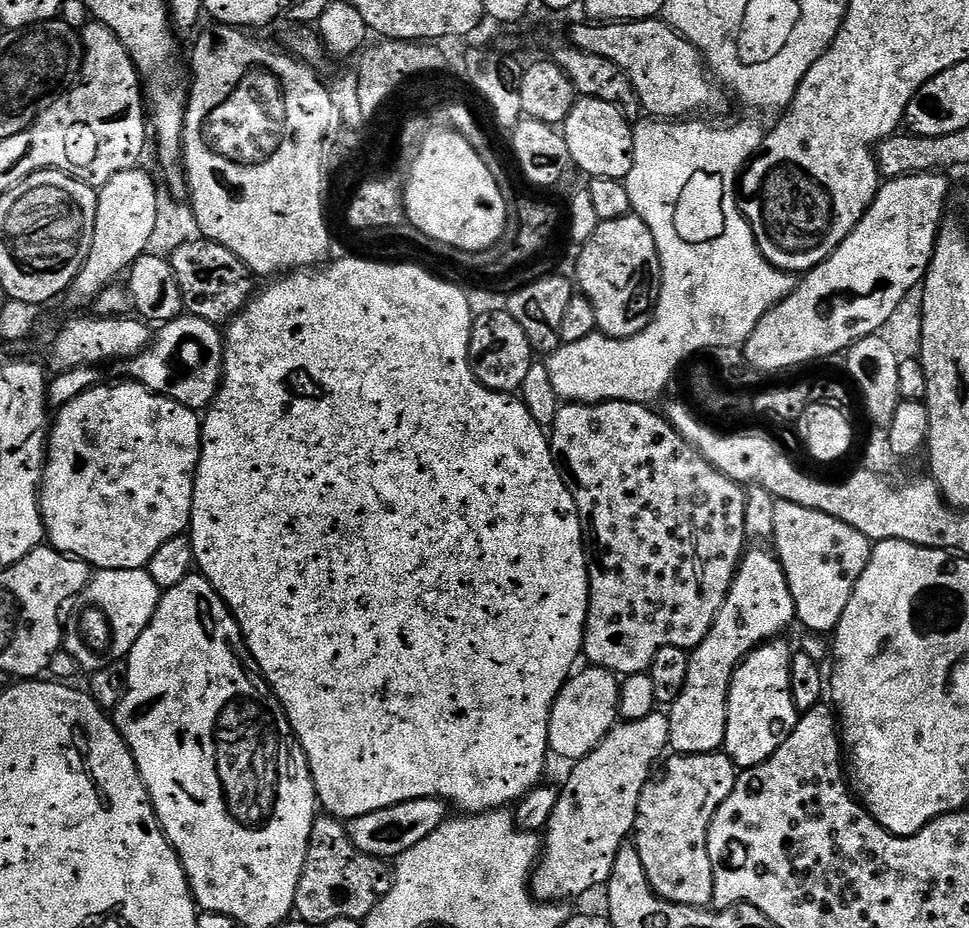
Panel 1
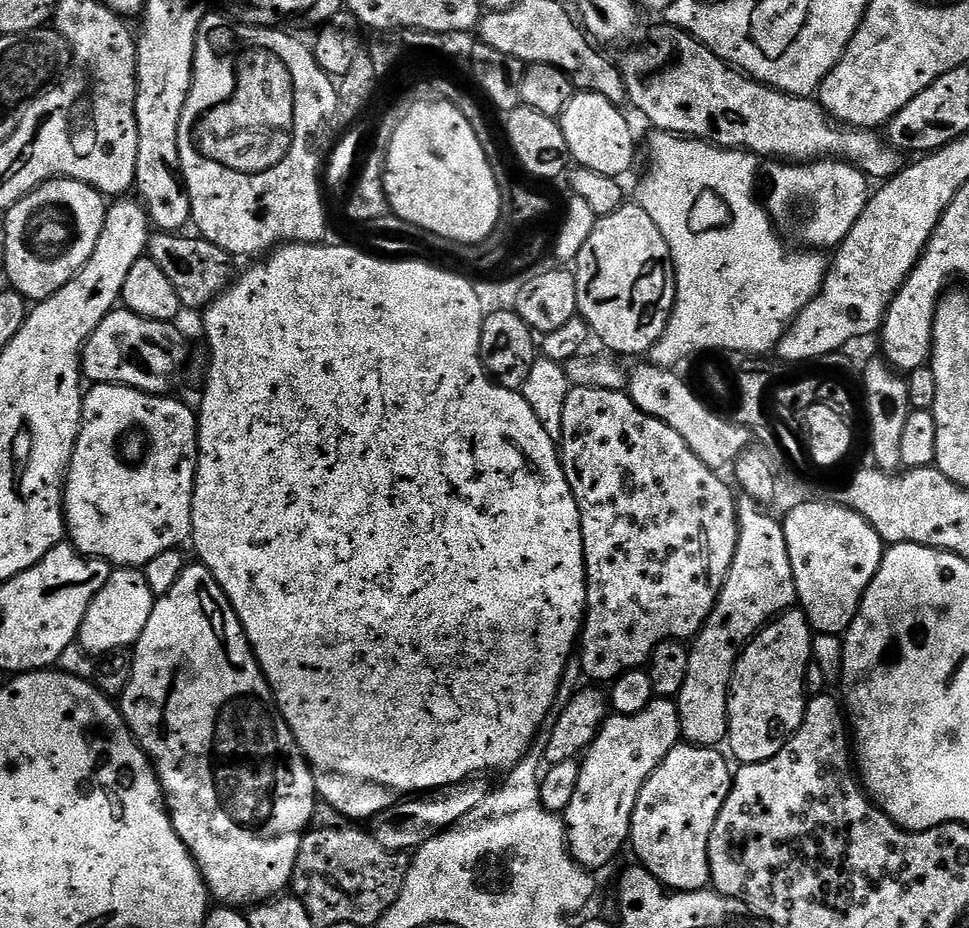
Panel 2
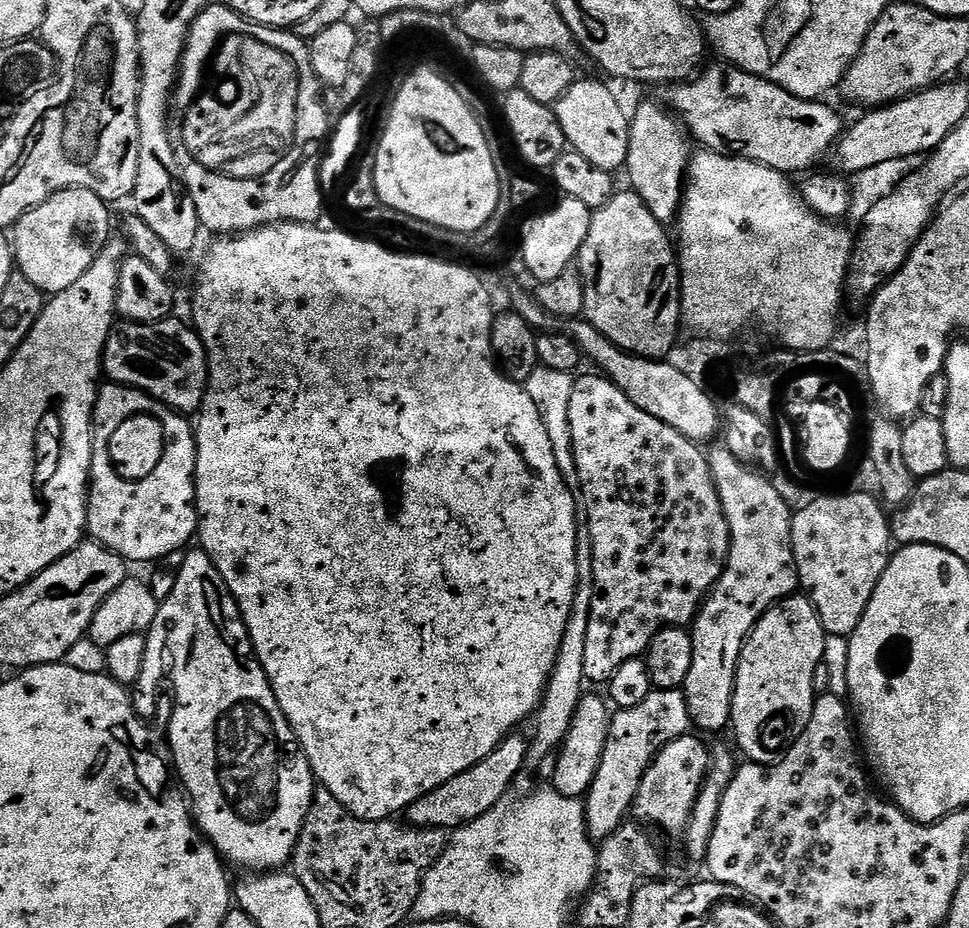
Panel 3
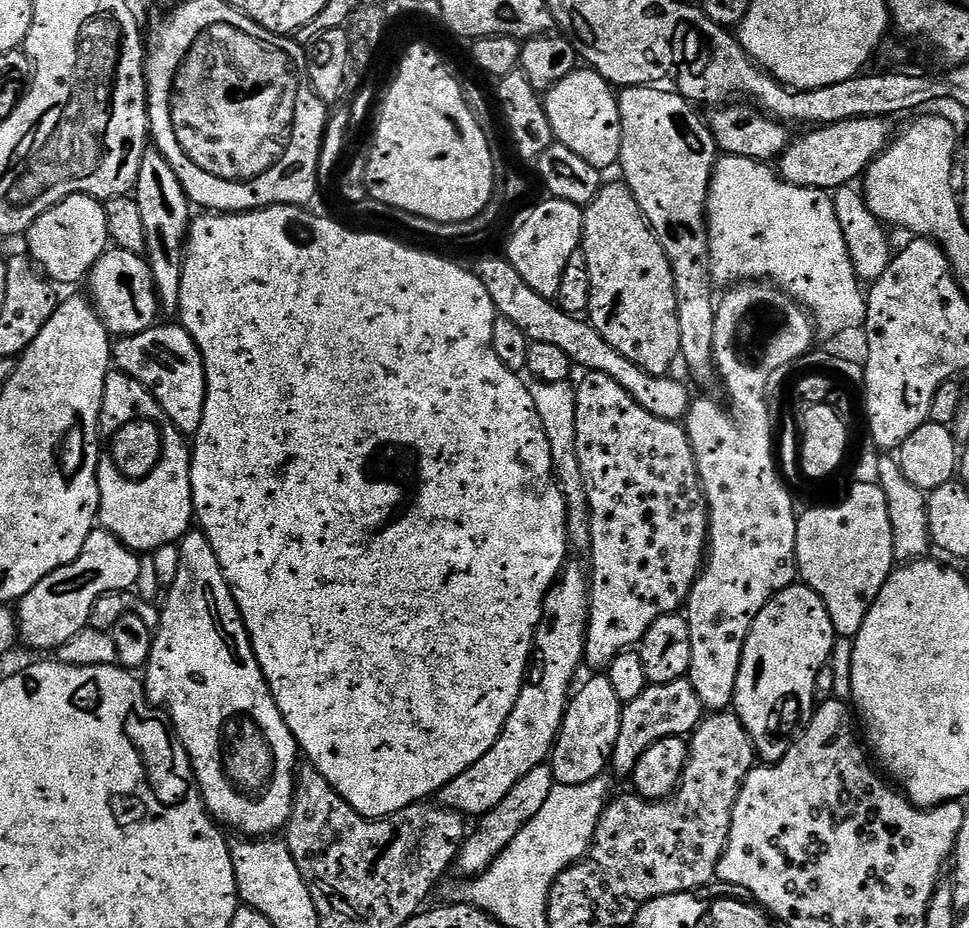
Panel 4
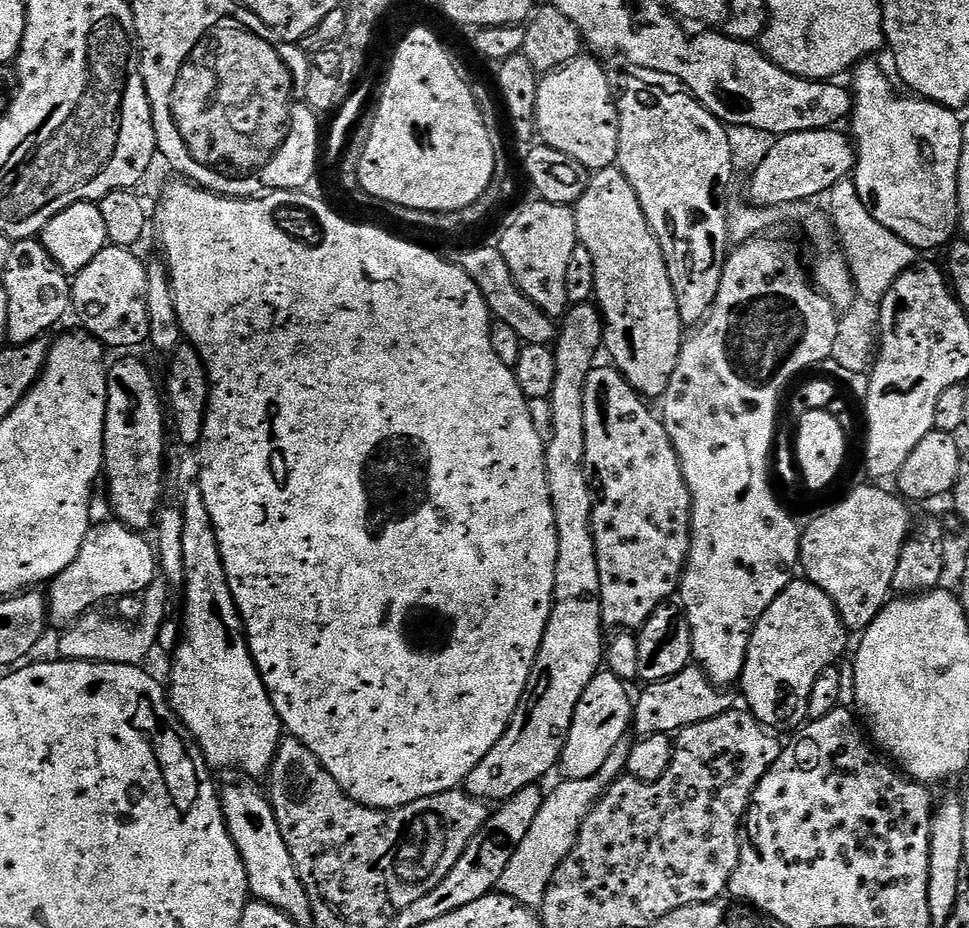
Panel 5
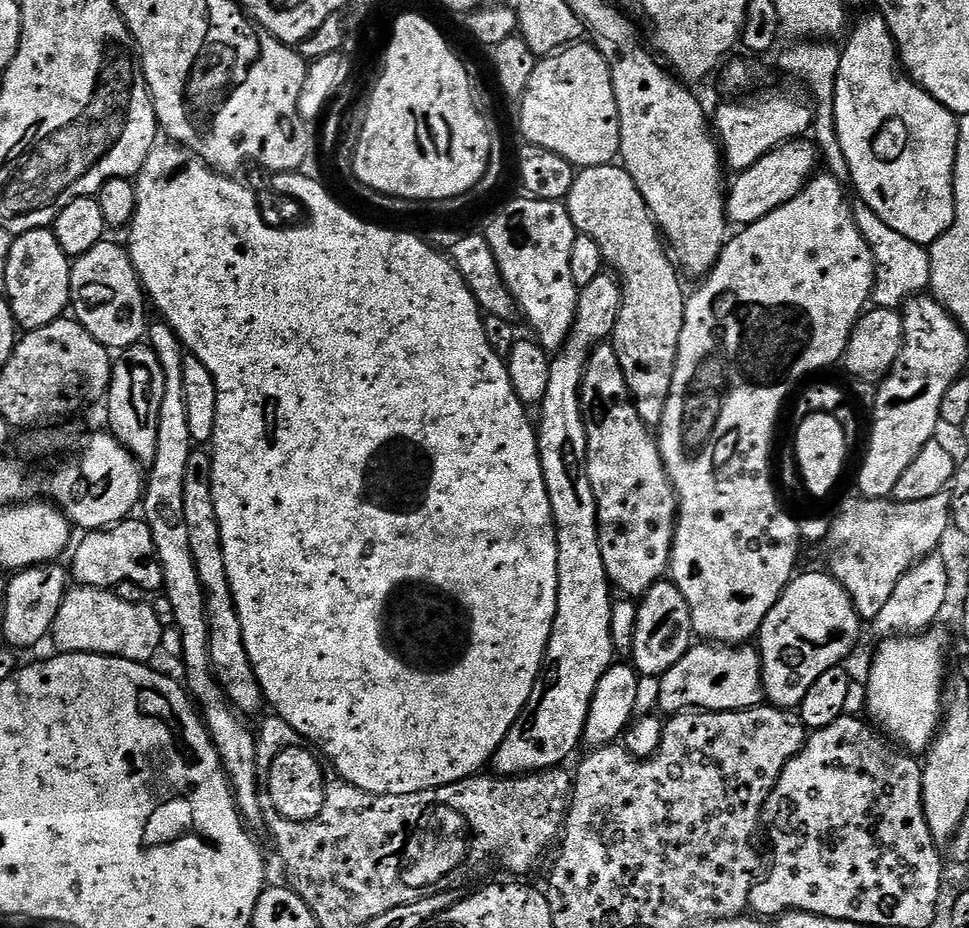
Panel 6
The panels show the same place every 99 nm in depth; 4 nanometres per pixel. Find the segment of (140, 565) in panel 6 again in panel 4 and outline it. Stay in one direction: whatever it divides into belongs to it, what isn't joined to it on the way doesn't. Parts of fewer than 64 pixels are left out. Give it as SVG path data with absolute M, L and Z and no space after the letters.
M94 530L90 538L86 538L86 546L82 546L82 554L74 558L66 566L54 570L34 590L30 590L18 601L18 636L32 648L40 652L51 653L61 648L74 634L89 627L94 602L100 596L110 592L127 593L136 583L141 583L141 557L132 552L114 534L103 530Z

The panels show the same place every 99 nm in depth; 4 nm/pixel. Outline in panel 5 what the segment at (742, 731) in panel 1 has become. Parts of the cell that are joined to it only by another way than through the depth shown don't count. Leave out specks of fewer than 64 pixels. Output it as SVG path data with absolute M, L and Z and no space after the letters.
M807 578L793 579L792 583L784 587L782 594L778 594L778 598L770 602L770 606L752 629L744 673L738 681L739 687L744 687L744 696L749 704L747 707L752 715L773 730L780 730L780 727L799 729L809 719L810 694L814 690L814 682L818 682L818 674L822 674L826 666L841 659L839 656L843 654L848 639L850 633L831 598Z

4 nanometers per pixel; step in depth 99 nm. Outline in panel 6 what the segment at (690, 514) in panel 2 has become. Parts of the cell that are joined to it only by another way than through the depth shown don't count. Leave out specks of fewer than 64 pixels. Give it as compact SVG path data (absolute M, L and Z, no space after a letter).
M605 342L599 345L588 360L588 369L584 372L584 381L580 383L580 409L584 411L584 425L588 431L588 477L596 495L596 513L600 519L600 549L602 550L602 560L606 562L606 574L617 593L625 592L628 596L640 598L650 590L650 586L654 586L659 580L665 579L666 573L669 571L672 563L672 539L676 533L678 501L676 491L672 489L668 472L664 469L664 459L660 456L657 437L653 433L652 436L648 433L649 425L638 414L635 403L630 399L628 386L624 383L624 370L611 343Z

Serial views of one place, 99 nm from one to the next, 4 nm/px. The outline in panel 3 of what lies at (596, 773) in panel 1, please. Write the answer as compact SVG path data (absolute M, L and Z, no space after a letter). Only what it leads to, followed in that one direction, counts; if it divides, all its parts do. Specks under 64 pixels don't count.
M678 688L654 690L643 702L638 702L638 706L621 708L611 713L602 762L598 762L598 774L594 774L594 782L588 788L584 800L588 835L593 841L605 840L629 819L636 803L638 786L656 755L667 744L674 742L674 738L689 735L689 732L686 698Z

